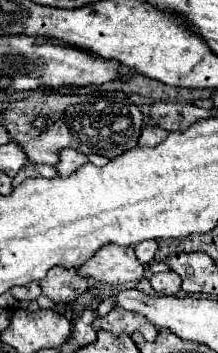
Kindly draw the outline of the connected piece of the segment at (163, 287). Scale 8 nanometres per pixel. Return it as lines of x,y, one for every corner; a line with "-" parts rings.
166,271
166,273
156,273
150,279
152,289
160,295
174,295
180,291
180,275
174,271

